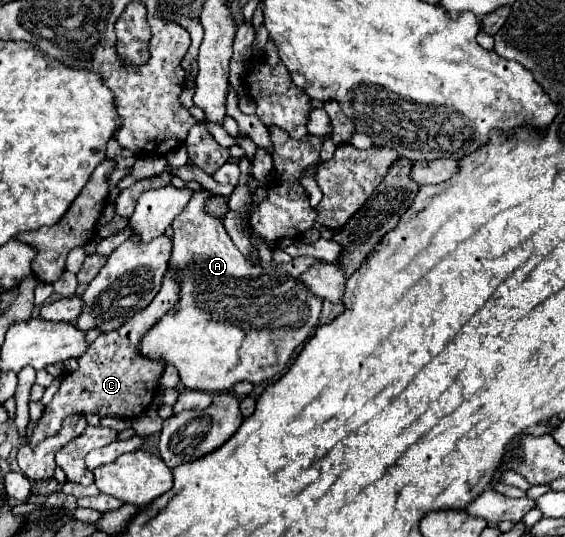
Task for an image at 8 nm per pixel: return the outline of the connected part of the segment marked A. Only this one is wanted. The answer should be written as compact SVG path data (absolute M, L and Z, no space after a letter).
M206 190L194 192L190 204L172 222L174 250L170 266L176 266L180 270L182 300L174 308L174 318L164 316L142 338L140 348L142 354L154 360L174 364L180 372L182 384L188 390L224 392L244 380L252 384L264 384L280 374L296 348L312 334L312 330L316 330L322 310L322 298L312 294L300 278L294 278L282 270L278 272L274 268L250 264L226 234L224 224L218 224L214 216L206 216L206 212L202 212L202 200L206 200L206 196L212 194Z

